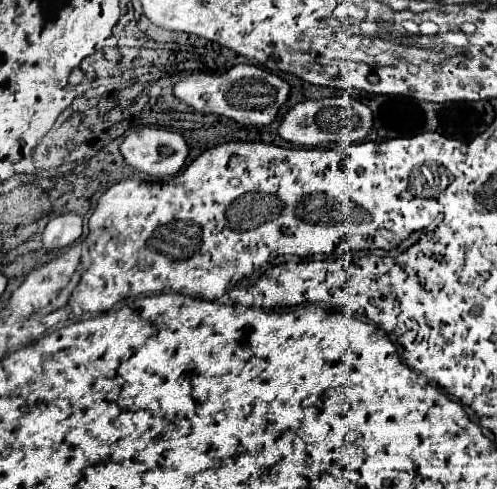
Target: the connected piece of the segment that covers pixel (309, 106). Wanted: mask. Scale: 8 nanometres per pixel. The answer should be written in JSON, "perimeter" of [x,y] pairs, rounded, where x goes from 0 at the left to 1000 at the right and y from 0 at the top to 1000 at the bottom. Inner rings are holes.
{"perimeter":[[[648,200],[648,204],[612,204],[592,213],[559,258],[559,278],[592,299],[660,299],[660,294],[716,294],[736,282],[748,262],[748,229],[740,217],[692,200]]]}

